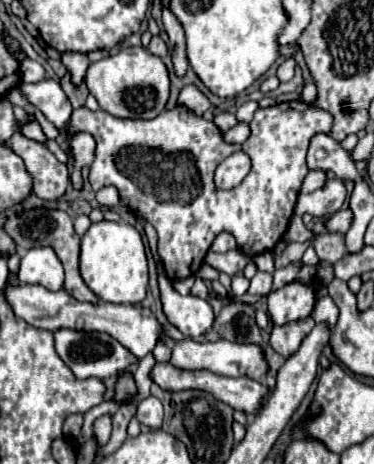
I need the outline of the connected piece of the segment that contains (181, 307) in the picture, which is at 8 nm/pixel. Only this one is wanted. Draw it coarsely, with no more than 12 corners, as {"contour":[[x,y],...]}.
{"contour":[[157,264],[167,320],[187,338],[213,326],[213,308],[197,296],[181,296]]}

